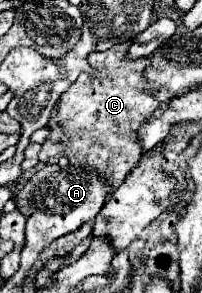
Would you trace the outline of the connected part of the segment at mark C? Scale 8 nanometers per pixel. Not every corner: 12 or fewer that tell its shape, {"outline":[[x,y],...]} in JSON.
{"outline":[[133,41],[87,57],[49,119],[43,163],[121,185],[165,103]]}

